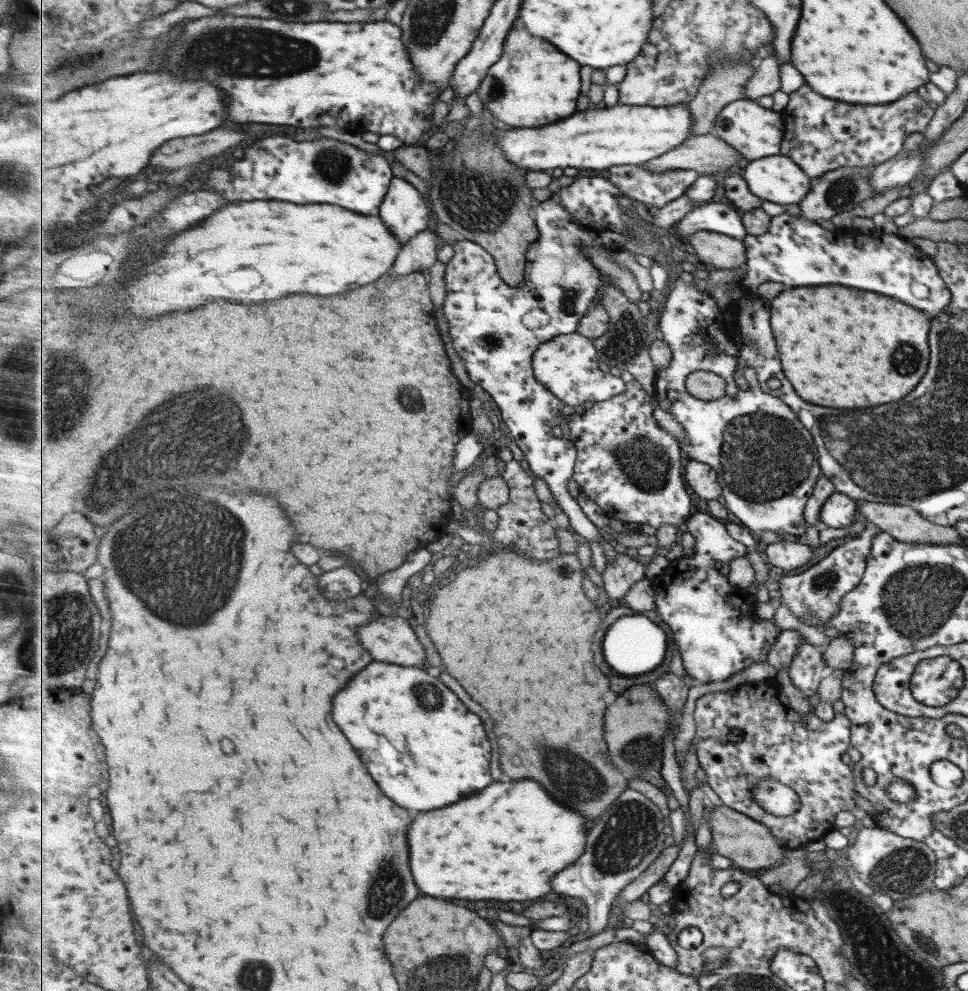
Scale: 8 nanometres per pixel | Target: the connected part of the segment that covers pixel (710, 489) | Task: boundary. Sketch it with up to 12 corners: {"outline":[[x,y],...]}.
{"outline":[[690,460],[688,482],[709,502],[724,494],[720,472]]}

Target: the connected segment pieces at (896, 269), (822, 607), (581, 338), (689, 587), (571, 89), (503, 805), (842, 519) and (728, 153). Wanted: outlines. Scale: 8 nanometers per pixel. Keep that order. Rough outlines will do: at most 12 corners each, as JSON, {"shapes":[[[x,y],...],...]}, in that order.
{"shapes":[[[801,216],[749,234],[744,288],[842,284],[929,318],[952,295],[933,259],[886,233]],[[872,538],[838,546],[801,574],[779,580],[781,602],[823,625],[862,584]],[[576,332],[534,356],[540,382],[571,409],[628,390],[600,368],[594,339]],[[697,513],[696,551],[663,583],[658,612],[684,666],[720,682],[769,661],[775,620],[730,606],[724,562],[750,548]],[[528,30],[478,95],[516,129],[574,116],[582,64]],[[536,780],[412,822],[436,898],[536,900],[588,820]],[[831,494],[820,510],[822,527],[843,529],[856,518],[856,502]],[[714,132],[644,168],[726,172],[746,156]]]}

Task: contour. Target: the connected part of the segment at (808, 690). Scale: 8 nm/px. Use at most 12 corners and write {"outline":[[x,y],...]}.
{"outline":[[804,640],[790,668],[808,698],[828,672],[823,648]]}

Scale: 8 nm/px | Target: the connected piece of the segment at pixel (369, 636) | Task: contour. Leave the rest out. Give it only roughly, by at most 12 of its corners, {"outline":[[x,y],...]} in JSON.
{"outline":[[382,616],[360,630],[380,662],[420,666],[426,648],[406,618]]}

